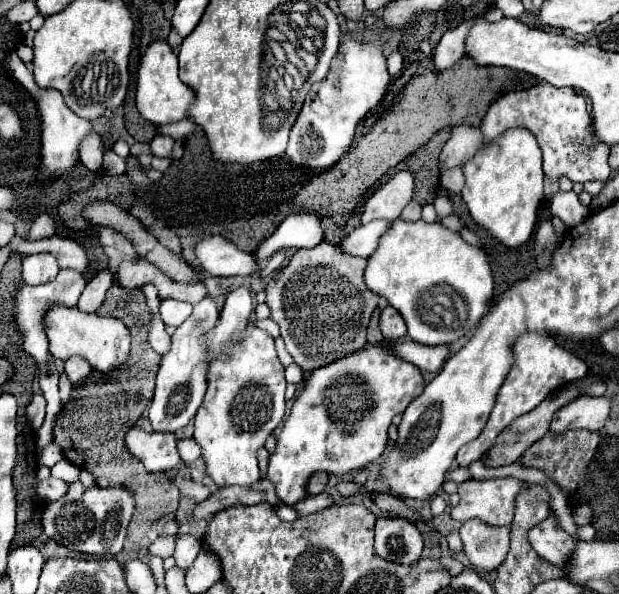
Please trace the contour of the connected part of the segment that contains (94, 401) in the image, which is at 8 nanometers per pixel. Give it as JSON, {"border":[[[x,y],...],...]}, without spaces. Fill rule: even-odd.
{"border":[[[113,285],[107,291],[107,297],[103,305],[95,311],[97,315],[107,315],[115,319],[123,319],[131,329],[131,355],[129,355],[129,367],[119,375],[117,383],[119,387],[101,387],[101,375],[91,373],[91,377],[85,381],[85,385],[73,387],[71,401],[61,409],[61,415],[55,423],[55,441],[61,445],[65,459],[75,463],[79,469],[87,469],[93,473],[99,487],[113,487],[121,485],[127,491],[131,491],[135,499],[135,513],[129,523],[129,537],[133,535],[145,535],[153,521],[171,515],[177,511],[179,503],[179,491],[171,483],[171,479],[165,473],[149,475],[137,459],[125,451],[123,437],[129,427],[135,425],[135,421],[141,417],[149,401],[153,399],[153,387],[155,387],[155,375],[161,365],[161,355],[153,351],[153,347],[147,341],[147,333],[151,327],[151,311],[147,307],[145,295],[141,291],[125,293],[119,291],[117,285]]]}

